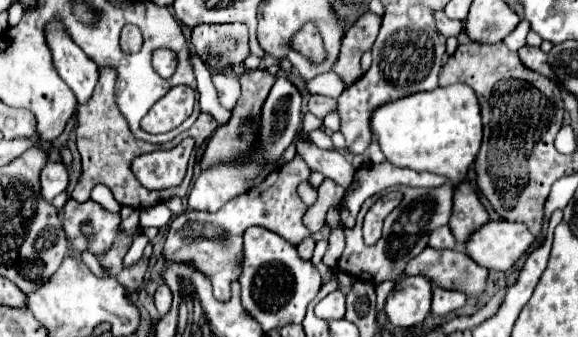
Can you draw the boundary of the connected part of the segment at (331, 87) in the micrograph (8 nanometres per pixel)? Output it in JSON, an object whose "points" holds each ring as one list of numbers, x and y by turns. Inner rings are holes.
{"points":[[330,72,330,74,316,76,316,80,308,80,306,82,306,90,310,94,322,94,322,96,338,98,342,94,342,90,344,90,344,82,334,72]]}

